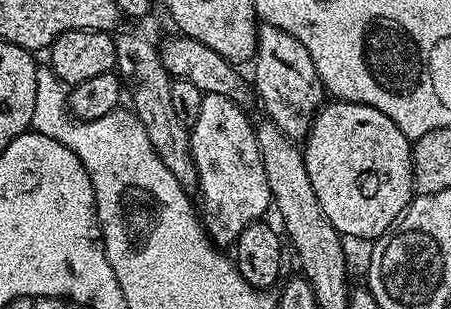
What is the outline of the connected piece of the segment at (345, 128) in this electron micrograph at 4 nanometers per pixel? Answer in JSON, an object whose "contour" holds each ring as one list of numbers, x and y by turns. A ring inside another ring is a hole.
{"contour":[[331,99,329,102,323,103,322,107,318,109,318,113,314,115,314,121,310,123,310,133,306,135,304,147,302,148,302,157,304,158,304,166,308,166,308,178,312,178,312,190,316,190,316,198,320,202,328,222,332,222,334,229,343,237,355,236,358,240,374,242,385,237,390,229,401,220,403,212,415,197,412,158,410,157,411,147,412,141,410,137,403,134,400,126,396,126,396,122,392,122,392,118,388,118,388,114,380,114,380,110,376,110,372,106,349,104,347,100]]}

